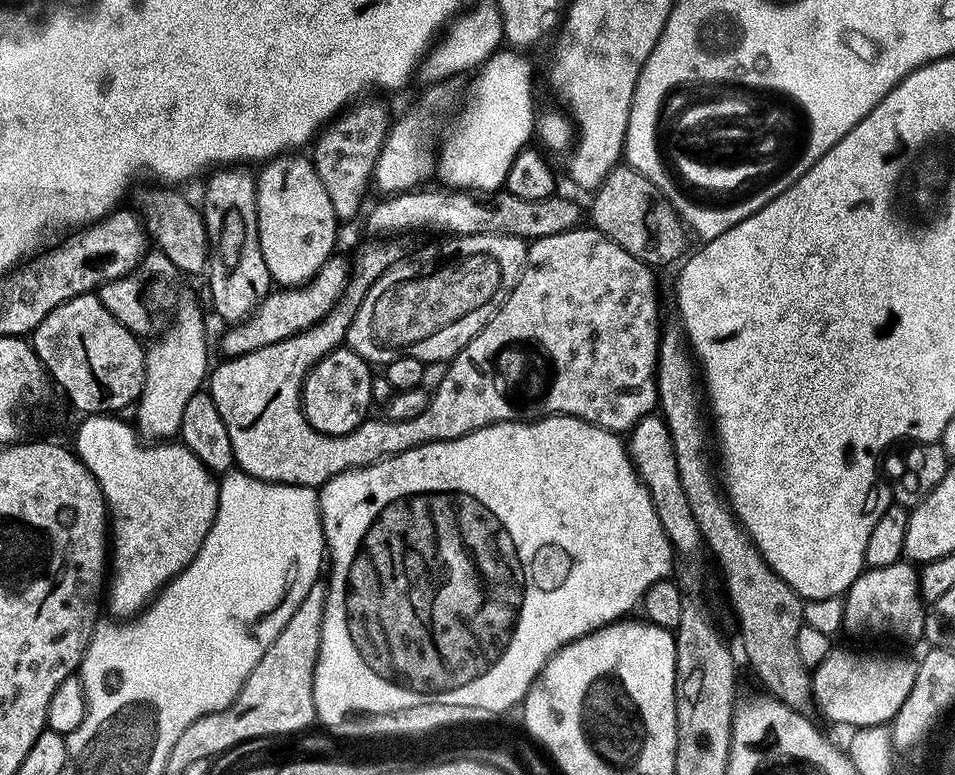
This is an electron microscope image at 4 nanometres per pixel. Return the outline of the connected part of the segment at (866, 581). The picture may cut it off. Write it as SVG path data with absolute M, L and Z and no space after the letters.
M901 562L868 568L849 586L844 602L844 628L852 632L873 632L896 640L924 640L925 601L920 599L920 577L911 563Z

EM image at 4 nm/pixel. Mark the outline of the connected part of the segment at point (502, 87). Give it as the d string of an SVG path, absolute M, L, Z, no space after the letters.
M497 50L475 73L476 81L468 97L465 100L463 97L462 107L455 113L456 121L452 129L450 124L446 139L439 145L436 172L443 187L467 188L473 192L497 191L502 184L500 136L504 136L504 156L508 162L529 147L533 139L538 107L532 97L532 68L524 57L527 55L516 50L504 51Z

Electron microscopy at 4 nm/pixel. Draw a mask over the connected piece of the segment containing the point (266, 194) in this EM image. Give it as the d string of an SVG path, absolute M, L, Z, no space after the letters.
M285 154L267 161L256 176L256 214L258 242L261 244L262 257L266 270L277 285L295 288L307 284L312 275L337 251L336 227L338 221L334 214L334 205L326 195L326 186L318 178L311 159L304 154Z

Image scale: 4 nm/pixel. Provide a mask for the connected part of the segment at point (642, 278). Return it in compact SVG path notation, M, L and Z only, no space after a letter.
M584 227L550 234L550 238L538 238L527 245L528 257L514 290L490 322L466 342L459 354L447 361L446 378L431 393L426 410L422 410L418 418L402 421L368 418L362 430L344 436L328 436L311 428L300 407L304 380L323 356L345 343L344 331L351 326L355 316L357 319L364 295L372 283L402 259L395 239L369 239L369 244L361 246L356 260L354 256L346 290L330 310L327 320L320 320L313 328L282 342L274 342L274 346L262 346L250 354L221 359L221 364L211 369L206 388L214 406L218 406L218 414L222 414L222 422L226 422L235 467L271 484L303 484L305 488L316 488L351 468L377 464L387 456L397 456L430 442L462 438L474 430L507 420L577 416L579 420L596 424L608 432L627 433L643 416L657 411L660 398L656 385L656 355L660 352L662 323L660 296L656 293L656 276L652 273L655 271L634 258L634 254L626 254L622 246L615 244L609 236L603 236L595 227Z

